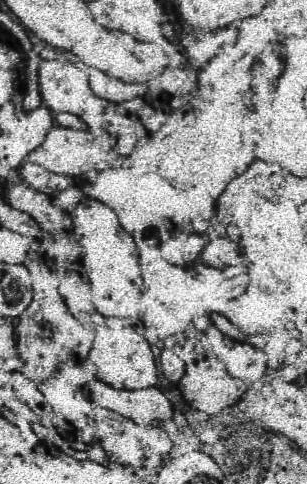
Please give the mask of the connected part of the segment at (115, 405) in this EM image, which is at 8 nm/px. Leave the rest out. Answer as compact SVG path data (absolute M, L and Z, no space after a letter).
M91 381L91 401L97 407L121 413L139 425L155 425L171 419L171 403L157 387L145 389L113 389L103 381Z

